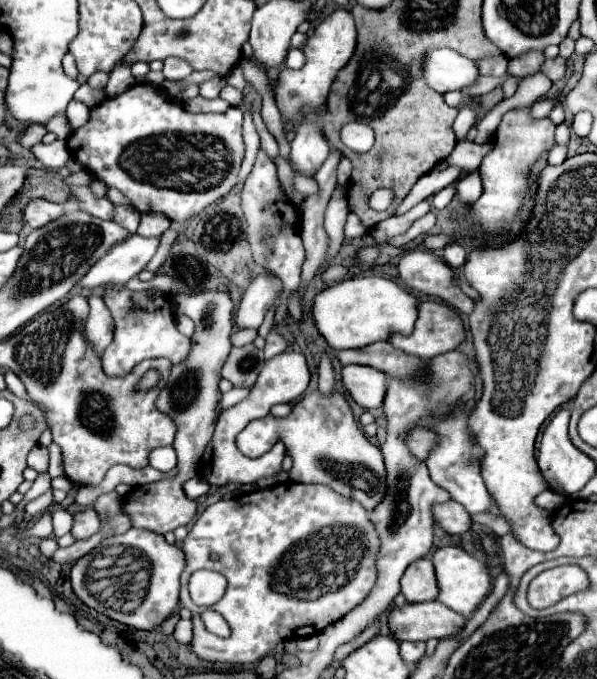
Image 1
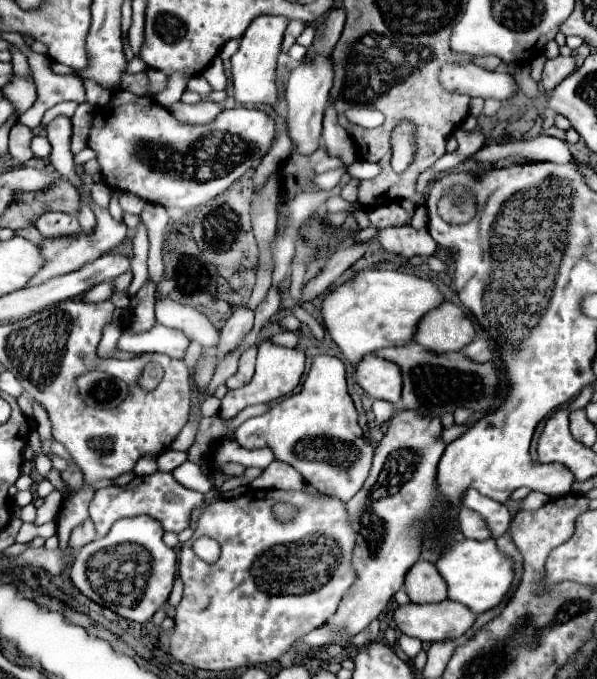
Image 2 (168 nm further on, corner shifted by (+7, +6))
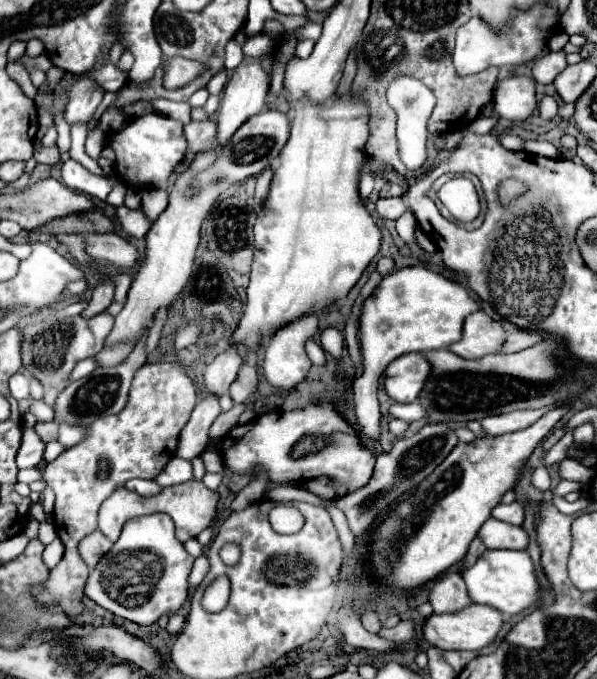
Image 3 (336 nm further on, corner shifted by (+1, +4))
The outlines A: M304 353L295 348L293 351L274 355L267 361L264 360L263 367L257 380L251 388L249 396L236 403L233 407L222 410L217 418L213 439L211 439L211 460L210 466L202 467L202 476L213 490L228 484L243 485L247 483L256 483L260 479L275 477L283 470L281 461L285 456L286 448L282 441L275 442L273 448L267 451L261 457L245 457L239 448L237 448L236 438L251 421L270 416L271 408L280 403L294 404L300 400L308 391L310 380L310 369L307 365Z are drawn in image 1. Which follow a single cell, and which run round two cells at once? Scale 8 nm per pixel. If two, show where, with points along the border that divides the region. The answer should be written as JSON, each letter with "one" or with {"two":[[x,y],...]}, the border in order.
{"A":"one"}

